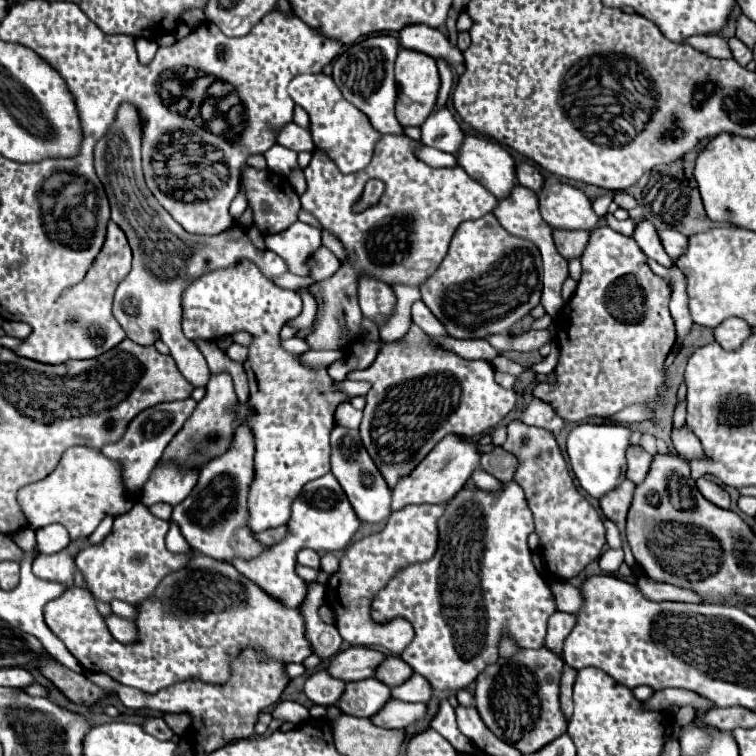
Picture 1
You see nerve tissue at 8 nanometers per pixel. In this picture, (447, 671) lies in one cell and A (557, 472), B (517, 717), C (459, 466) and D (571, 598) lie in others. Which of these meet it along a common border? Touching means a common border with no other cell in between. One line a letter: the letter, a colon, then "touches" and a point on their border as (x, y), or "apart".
A: touches (526, 503)
B: touches (484, 669)
C: touches (456, 493)
D: touches (554, 596)

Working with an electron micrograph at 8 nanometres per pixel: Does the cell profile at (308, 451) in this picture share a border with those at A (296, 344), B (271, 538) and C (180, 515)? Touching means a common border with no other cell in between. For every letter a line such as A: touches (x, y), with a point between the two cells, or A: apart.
A: touches (286, 350)
B: touches (270, 528)
C: touches (254, 473)

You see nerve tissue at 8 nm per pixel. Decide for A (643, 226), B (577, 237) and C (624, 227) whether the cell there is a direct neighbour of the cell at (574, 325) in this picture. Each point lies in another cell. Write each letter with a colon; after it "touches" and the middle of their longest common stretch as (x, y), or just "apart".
A: touches (639, 247)
B: touches (586, 245)
C: touches (618, 232)

